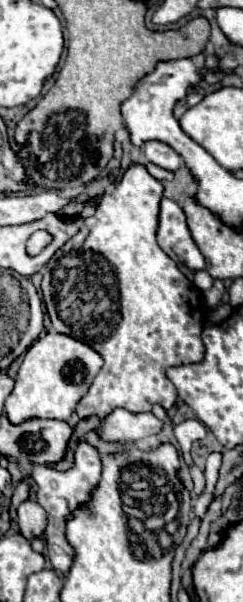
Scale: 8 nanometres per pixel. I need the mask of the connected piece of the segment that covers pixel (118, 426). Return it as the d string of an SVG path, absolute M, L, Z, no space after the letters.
M116 408L110 416L102 420L102 426L98 434L102 440L112 442L138 442L140 438L158 434L162 430L164 422L158 420L152 412L134 414L124 408Z

